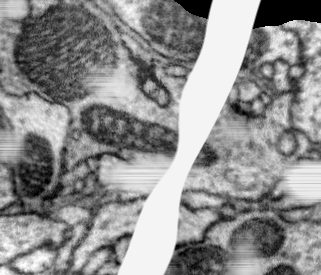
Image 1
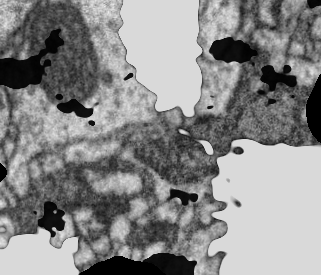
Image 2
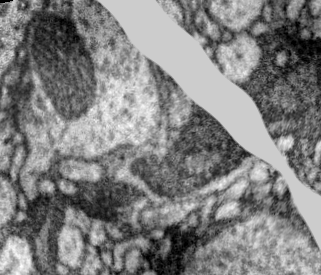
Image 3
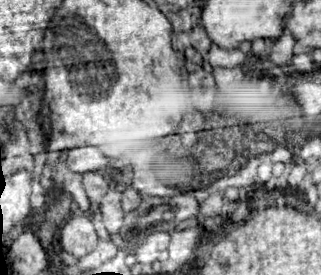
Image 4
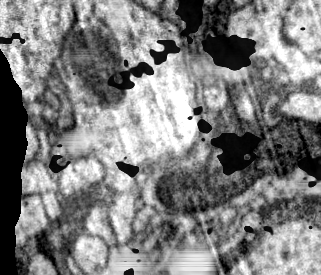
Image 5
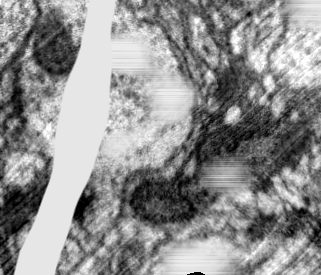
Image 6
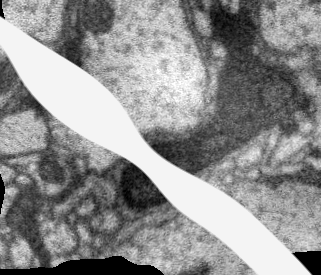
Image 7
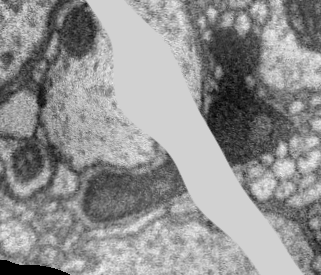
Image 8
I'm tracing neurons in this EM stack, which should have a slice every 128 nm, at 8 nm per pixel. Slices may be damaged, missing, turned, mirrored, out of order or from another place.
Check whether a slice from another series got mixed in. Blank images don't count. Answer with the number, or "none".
1

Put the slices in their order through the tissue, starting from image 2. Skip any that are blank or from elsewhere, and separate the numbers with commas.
2, 3, 4, 5, 6, 7, 8

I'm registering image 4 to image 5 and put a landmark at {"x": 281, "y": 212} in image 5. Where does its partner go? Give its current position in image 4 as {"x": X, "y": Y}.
{"x": 267, "y": 197}

